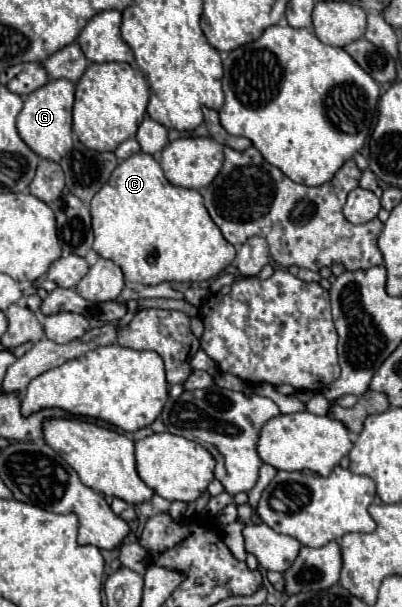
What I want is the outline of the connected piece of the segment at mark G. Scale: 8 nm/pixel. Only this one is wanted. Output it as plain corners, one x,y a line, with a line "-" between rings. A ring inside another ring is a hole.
61,78
49,80
39,90
25,96
25,104
21,114
17,116
17,132
25,138
25,144
41,158
59,162
73,146
73,130
71,130
71,110
73,110
73,94
75,84

